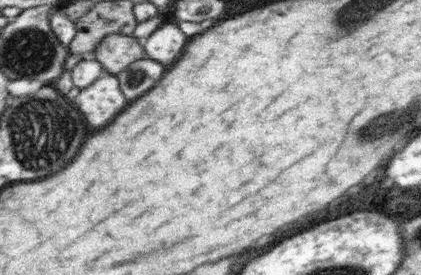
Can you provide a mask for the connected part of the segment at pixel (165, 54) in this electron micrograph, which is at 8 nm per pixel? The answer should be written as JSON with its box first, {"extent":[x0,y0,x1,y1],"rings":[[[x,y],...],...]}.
{"extent":[141,20,187,67],"rings":[[[166,20],[145,41],[141,41],[145,57],[169,67],[183,52],[187,37],[177,29],[177,23]]]}

